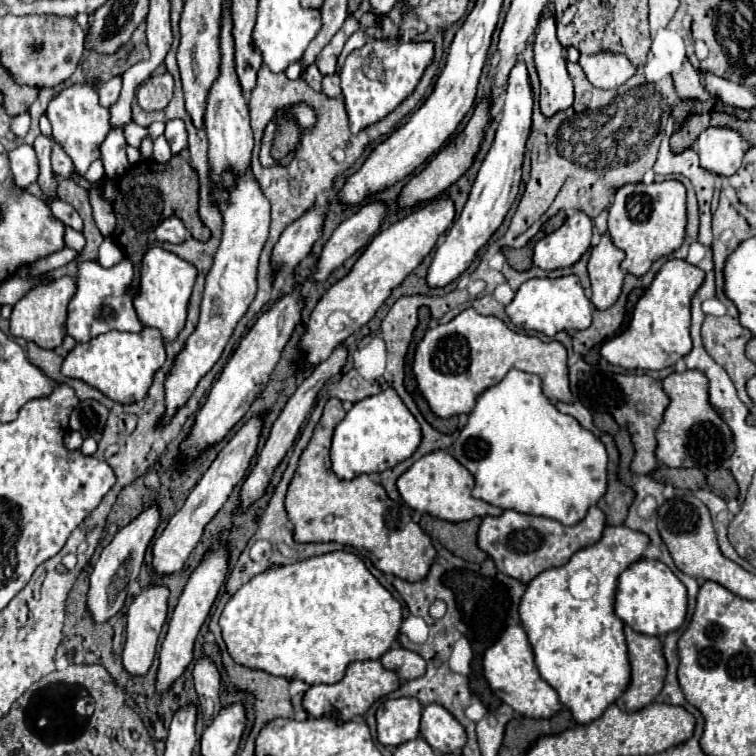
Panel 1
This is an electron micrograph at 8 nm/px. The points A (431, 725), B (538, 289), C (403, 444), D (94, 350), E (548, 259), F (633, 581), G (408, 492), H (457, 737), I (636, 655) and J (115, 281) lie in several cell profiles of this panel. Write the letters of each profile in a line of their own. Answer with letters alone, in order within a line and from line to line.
A H
B
C
D
E
F
G
I
J

